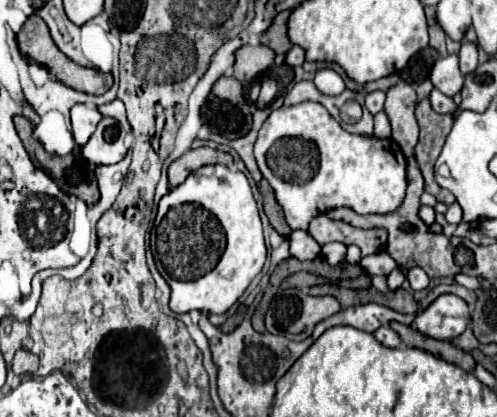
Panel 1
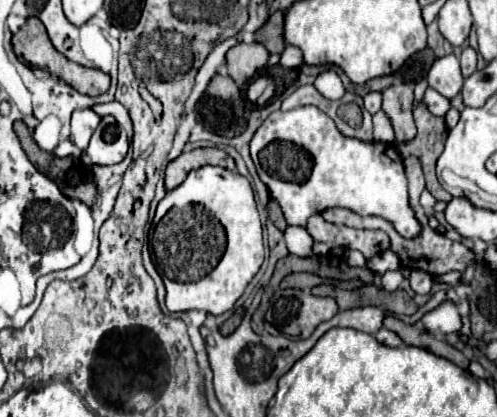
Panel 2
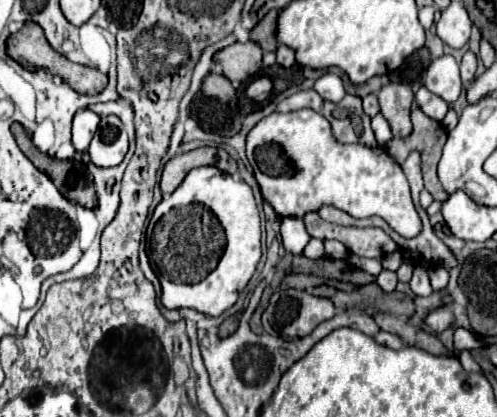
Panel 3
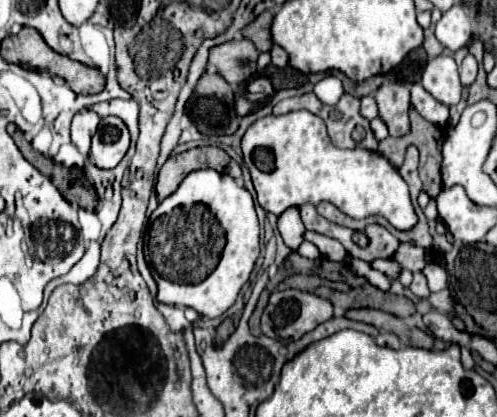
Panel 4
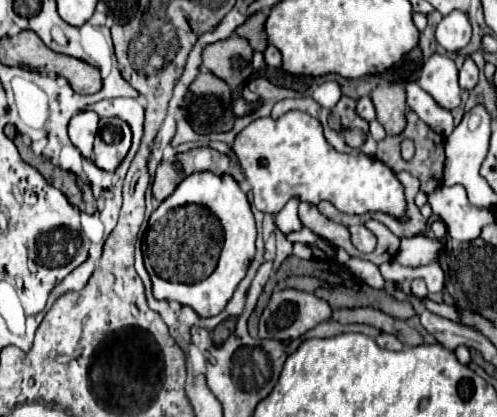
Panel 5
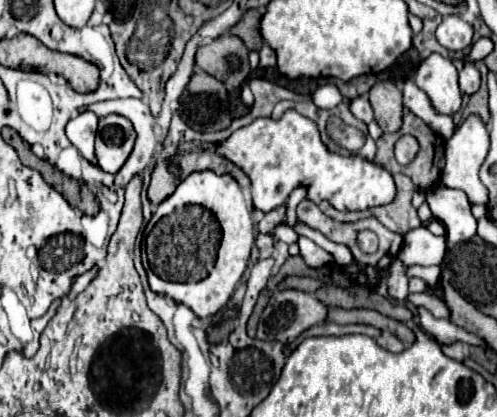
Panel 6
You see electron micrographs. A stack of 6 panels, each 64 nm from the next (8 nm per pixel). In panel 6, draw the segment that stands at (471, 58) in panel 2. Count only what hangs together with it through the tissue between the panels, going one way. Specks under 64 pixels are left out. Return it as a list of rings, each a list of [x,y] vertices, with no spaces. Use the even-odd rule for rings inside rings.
[[[464,64],[460,72],[460,90],[472,96],[474,92],[478,92],[478,88],[480,88],[480,72],[476,70],[474,64]]]

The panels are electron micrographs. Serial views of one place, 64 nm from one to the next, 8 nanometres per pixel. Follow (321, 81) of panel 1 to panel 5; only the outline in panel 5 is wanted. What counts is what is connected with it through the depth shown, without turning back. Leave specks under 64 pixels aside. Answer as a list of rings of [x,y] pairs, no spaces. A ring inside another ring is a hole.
[[[334,80],[320,84],[320,86],[314,90],[314,94],[312,94],[312,98],[314,98],[320,106],[324,106],[324,108],[334,108],[334,106],[338,104],[340,96],[342,96],[342,94],[340,94],[340,86],[338,86]]]

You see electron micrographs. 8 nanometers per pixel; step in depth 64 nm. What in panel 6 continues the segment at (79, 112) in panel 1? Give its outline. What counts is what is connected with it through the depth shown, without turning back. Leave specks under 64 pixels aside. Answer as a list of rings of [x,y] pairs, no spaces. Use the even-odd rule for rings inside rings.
[[[82,112],[78,118],[70,120],[66,126],[68,140],[78,148],[78,152],[92,164],[96,164],[94,156],[94,138],[96,138],[98,116],[94,112]]]

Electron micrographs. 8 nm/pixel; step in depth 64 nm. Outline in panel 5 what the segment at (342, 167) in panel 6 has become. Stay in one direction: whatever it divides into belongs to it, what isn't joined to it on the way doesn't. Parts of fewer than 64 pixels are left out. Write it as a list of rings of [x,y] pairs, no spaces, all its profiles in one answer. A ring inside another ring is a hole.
[[[292,110],[278,120],[254,120],[242,132],[236,134],[234,142],[230,144],[230,150],[238,158],[244,176],[252,186],[254,206],[262,212],[280,212],[280,208],[284,208],[290,196],[300,196],[300,200],[310,204],[328,200],[340,212],[346,214],[382,210],[398,218],[404,218],[404,188],[396,180],[396,174],[386,164],[380,164],[380,160],[370,158],[362,152],[336,152],[326,142],[322,134],[322,124],[306,112]],[[296,160],[300,160],[300,166]],[[288,162],[292,162],[292,166],[288,166]],[[264,190],[268,192],[264,194]],[[278,190],[282,190],[282,194],[278,194]]]

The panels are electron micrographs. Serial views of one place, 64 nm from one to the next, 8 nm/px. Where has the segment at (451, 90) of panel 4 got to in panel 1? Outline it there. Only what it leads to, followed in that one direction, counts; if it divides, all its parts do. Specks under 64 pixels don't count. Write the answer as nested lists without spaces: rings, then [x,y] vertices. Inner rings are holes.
[[[450,54],[450,56],[444,56],[442,60],[436,60],[436,64],[430,72],[430,80],[436,90],[440,90],[442,94],[446,94],[450,98],[454,94],[458,94],[464,84],[464,76],[458,68],[458,56]]]

